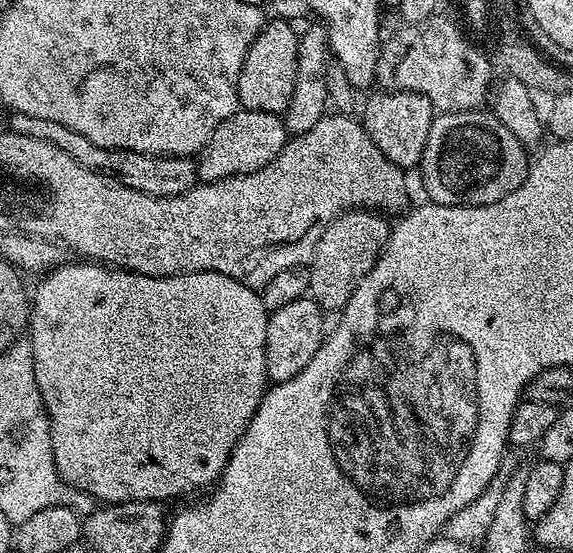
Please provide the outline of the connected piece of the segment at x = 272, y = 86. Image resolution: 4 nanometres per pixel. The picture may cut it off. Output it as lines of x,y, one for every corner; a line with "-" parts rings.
272,20
264,25
262,32
253,40
253,44
247,47
245,64
241,64
241,76
239,77
239,105
244,110
256,110
257,112
273,112
282,115
286,110
289,100
293,97
293,84
297,80
297,52
299,51
299,34
290,21

